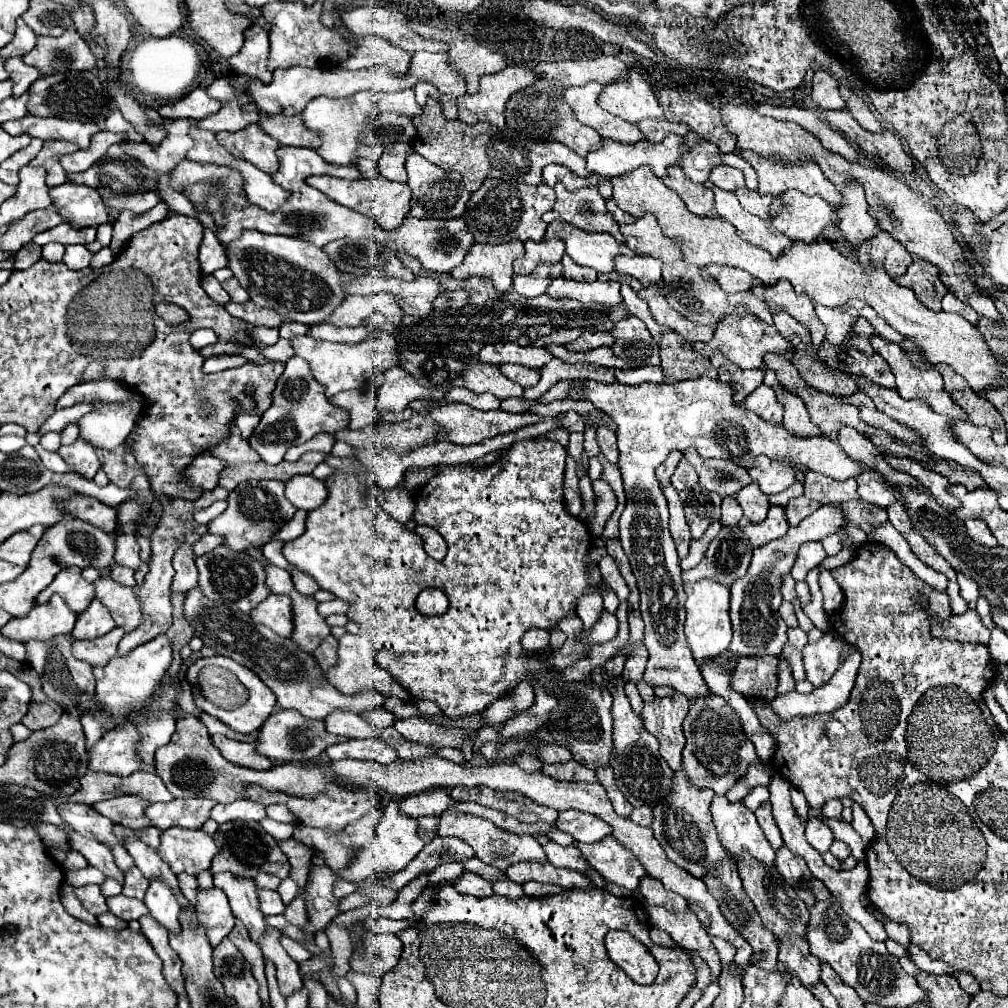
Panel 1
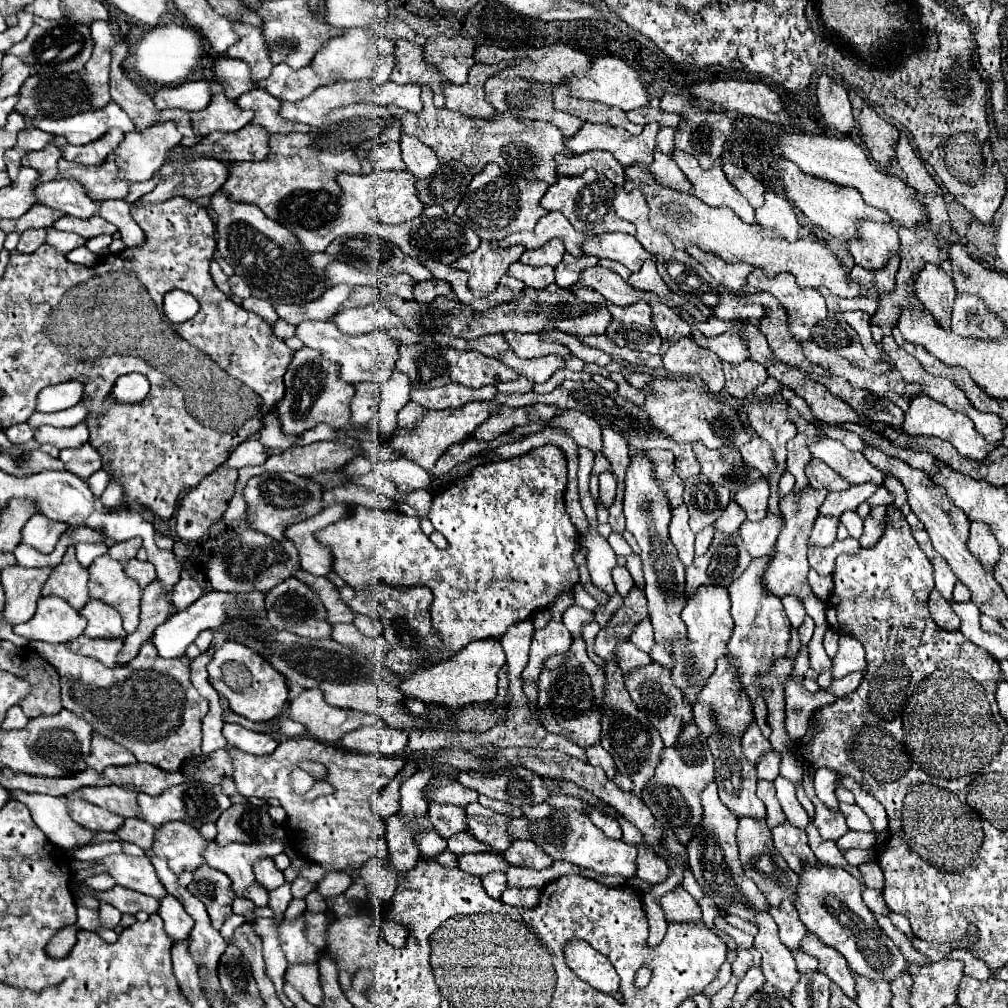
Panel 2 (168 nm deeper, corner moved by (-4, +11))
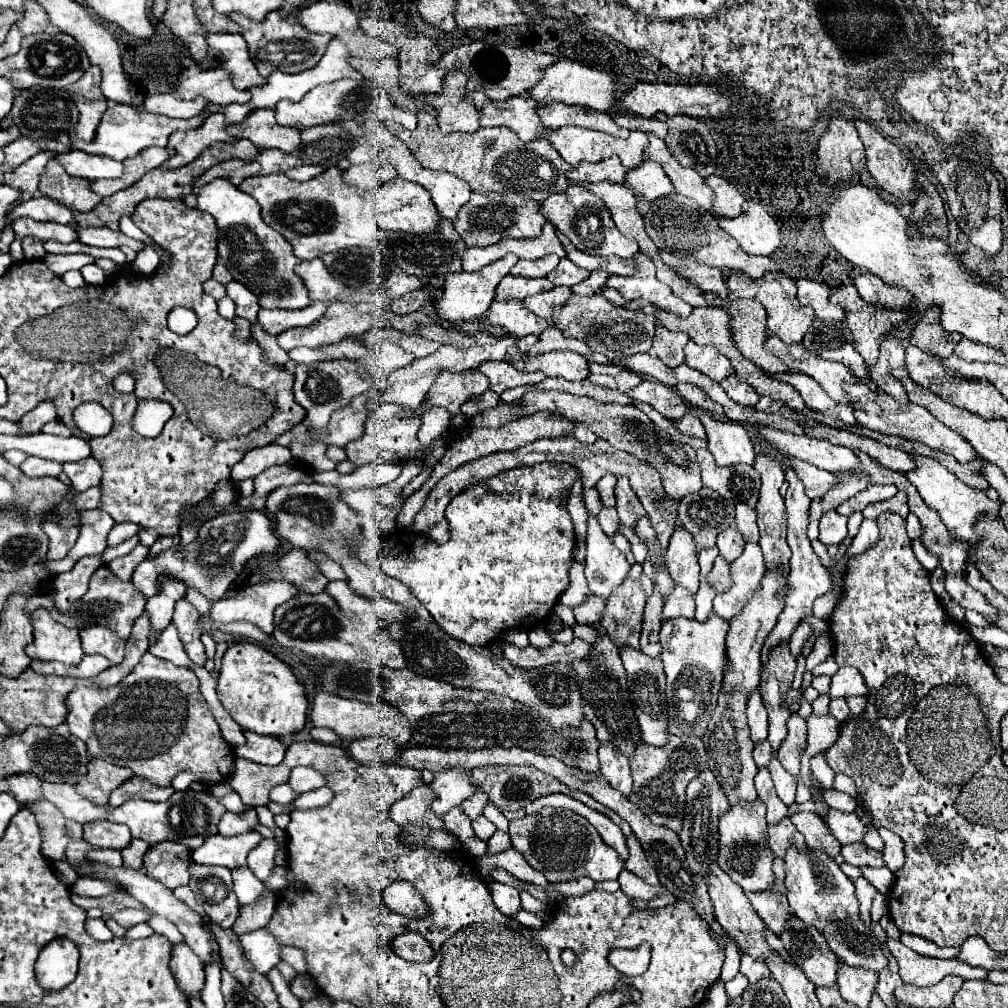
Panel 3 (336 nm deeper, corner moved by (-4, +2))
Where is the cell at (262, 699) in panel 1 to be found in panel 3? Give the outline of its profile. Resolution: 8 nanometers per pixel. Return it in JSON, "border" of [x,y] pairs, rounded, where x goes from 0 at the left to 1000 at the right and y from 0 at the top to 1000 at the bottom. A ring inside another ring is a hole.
{"border":[[[238,636],[224,644],[216,672],[216,691],[242,725],[280,731],[296,727],[304,719],[308,697],[302,689],[302,680],[286,658],[252,638]]]}

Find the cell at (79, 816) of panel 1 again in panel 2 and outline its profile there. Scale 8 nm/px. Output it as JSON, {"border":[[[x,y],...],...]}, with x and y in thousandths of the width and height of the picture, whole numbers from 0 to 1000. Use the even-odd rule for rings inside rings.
{"border":[[[67,794],[65,800],[69,804],[69,810],[83,821],[89,821],[91,825],[113,825],[117,819],[121,819],[121,812],[117,808],[111,808],[107,804],[101,804],[85,794]]]}

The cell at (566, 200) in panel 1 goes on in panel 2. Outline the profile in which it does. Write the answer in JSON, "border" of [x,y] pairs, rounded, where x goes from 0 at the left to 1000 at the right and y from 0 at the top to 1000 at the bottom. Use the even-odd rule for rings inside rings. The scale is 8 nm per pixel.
{"border":[[[581,169],[577,175],[554,175],[554,181],[548,183],[544,187],[544,190],[540,192],[538,204],[542,208],[558,210],[565,218],[565,222],[573,230],[579,230],[579,232],[587,232],[587,234],[593,234],[599,230],[629,232],[631,226],[625,220],[615,218],[611,214],[607,198],[609,198],[609,183],[597,173],[593,173],[589,169]]]}

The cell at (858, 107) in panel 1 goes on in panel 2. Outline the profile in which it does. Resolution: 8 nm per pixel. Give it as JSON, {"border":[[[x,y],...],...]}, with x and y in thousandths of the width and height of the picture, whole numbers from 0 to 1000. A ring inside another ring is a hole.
{"border":[[[847,89],[841,91],[843,101],[845,101],[845,111],[847,117],[853,123],[853,131],[857,135],[857,141],[865,153],[865,157],[881,165],[887,159],[887,141],[891,139],[891,127],[887,127],[881,119],[873,117],[865,105],[861,105]]]}

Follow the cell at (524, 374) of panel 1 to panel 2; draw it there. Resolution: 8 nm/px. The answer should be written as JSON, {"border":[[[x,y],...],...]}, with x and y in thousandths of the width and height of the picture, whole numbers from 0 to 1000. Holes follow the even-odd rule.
{"border":[[[435,331],[435,333],[431,333],[431,337],[433,337],[435,341],[438,341],[438,343],[446,341],[446,343],[450,343],[452,347],[472,347],[472,349],[478,349],[478,351],[482,351],[482,353],[486,353],[486,355],[496,355],[498,351],[504,349],[502,337],[500,337],[496,331],[478,333],[478,335],[466,337],[466,339],[462,339],[462,337],[458,337],[458,335],[442,335],[442,331]]]}

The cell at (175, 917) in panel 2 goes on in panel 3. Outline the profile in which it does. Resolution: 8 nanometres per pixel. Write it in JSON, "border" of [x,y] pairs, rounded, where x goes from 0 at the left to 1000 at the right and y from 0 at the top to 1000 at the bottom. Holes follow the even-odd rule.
{"border":[[[185,936],[171,938],[169,961],[173,965],[177,981],[185,987],[185,991],[198,991],[202,977],[202,959],[196,947],[192,947],[192,943],[188,943]]]}

